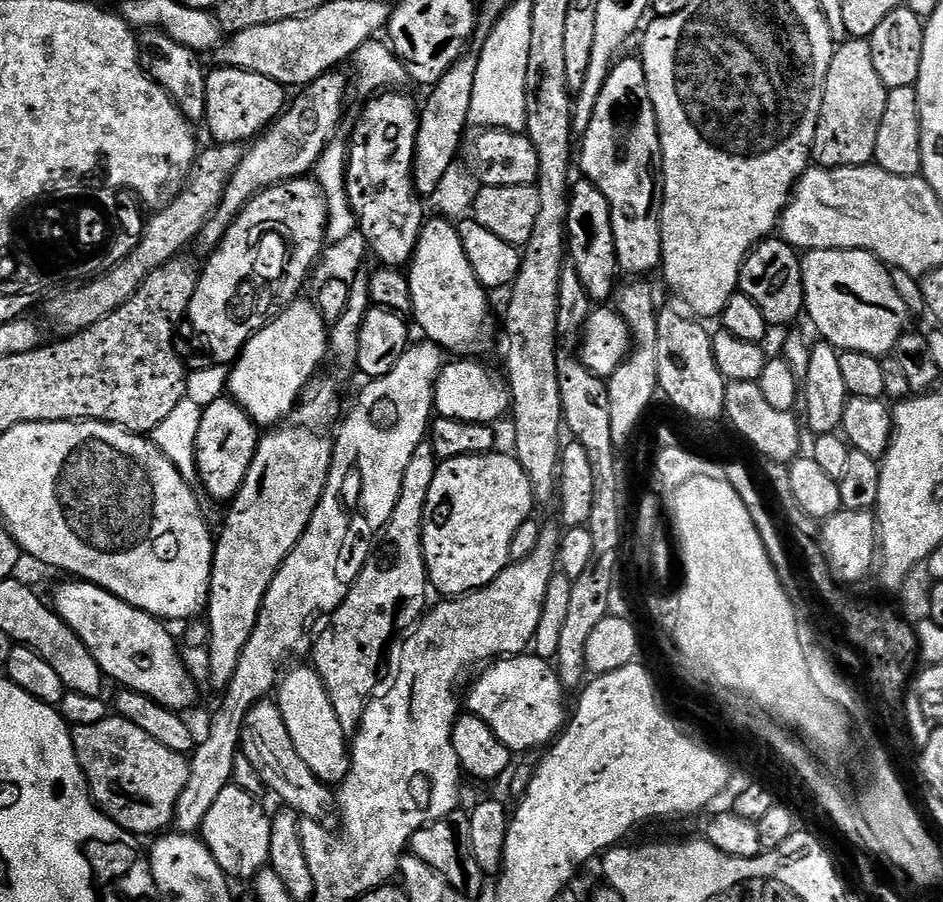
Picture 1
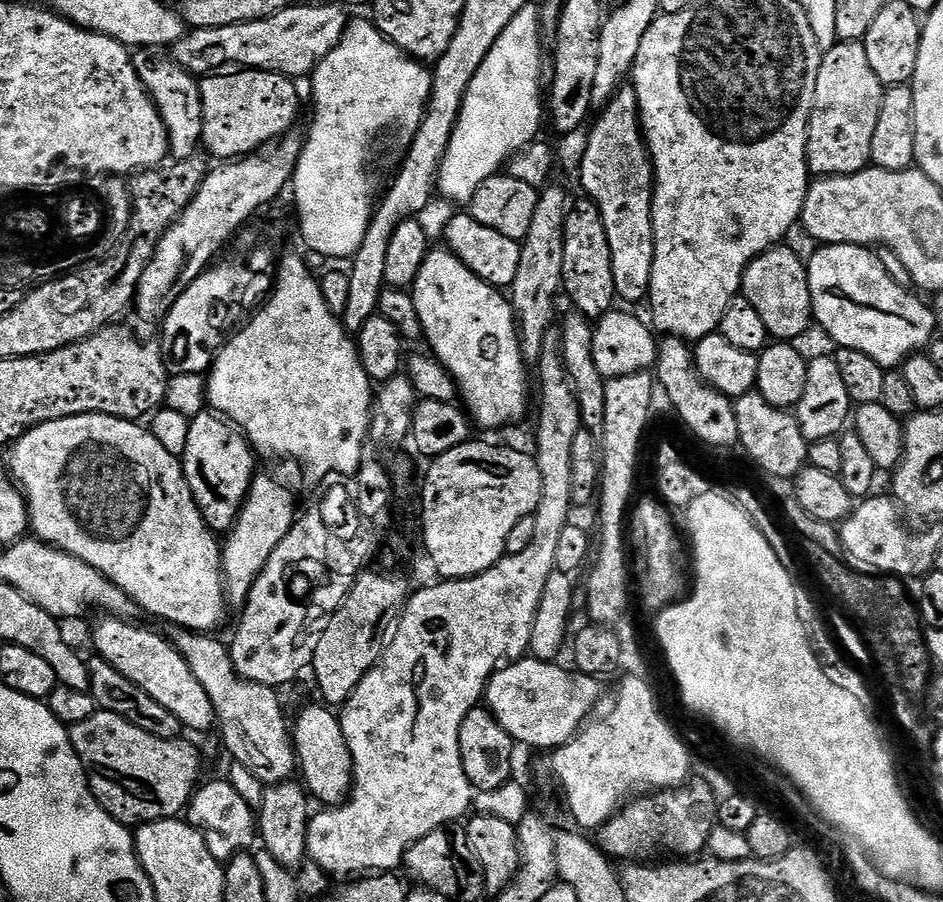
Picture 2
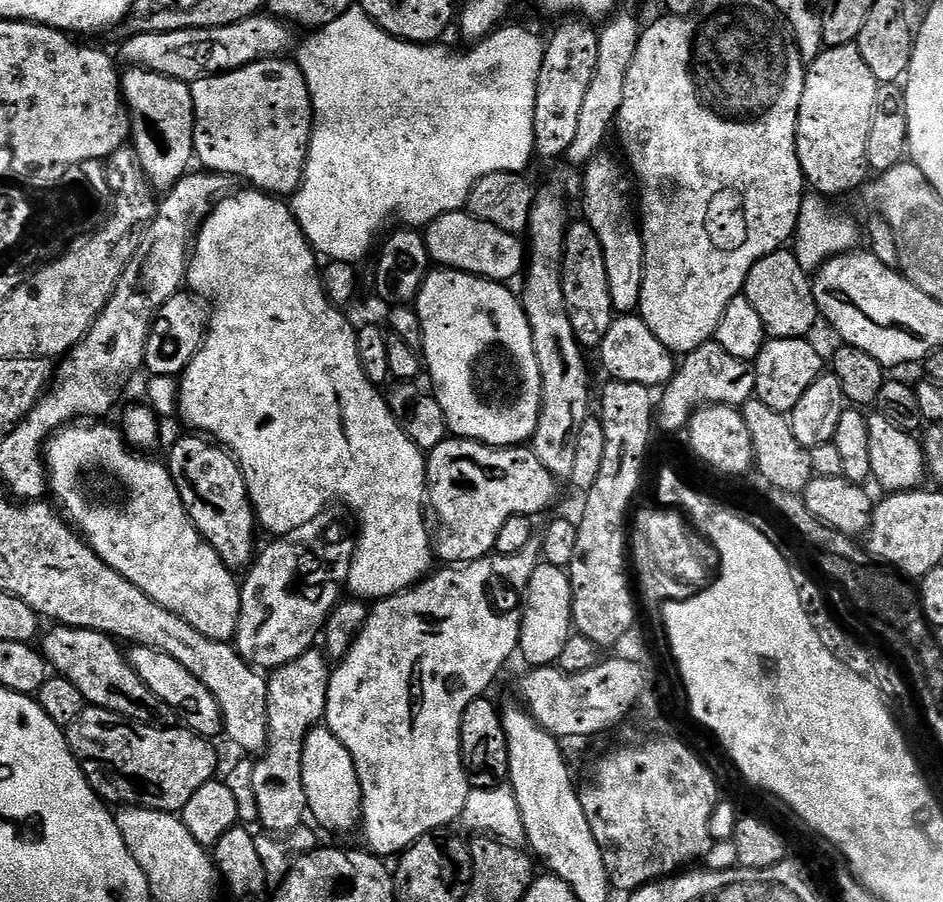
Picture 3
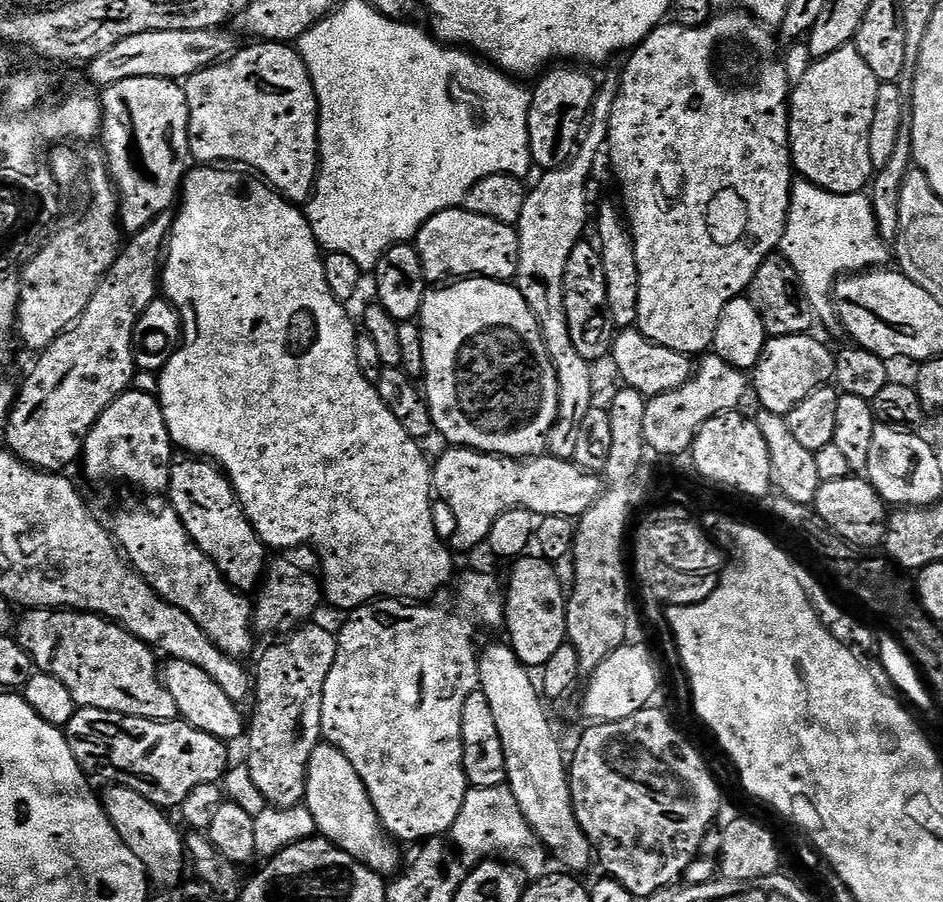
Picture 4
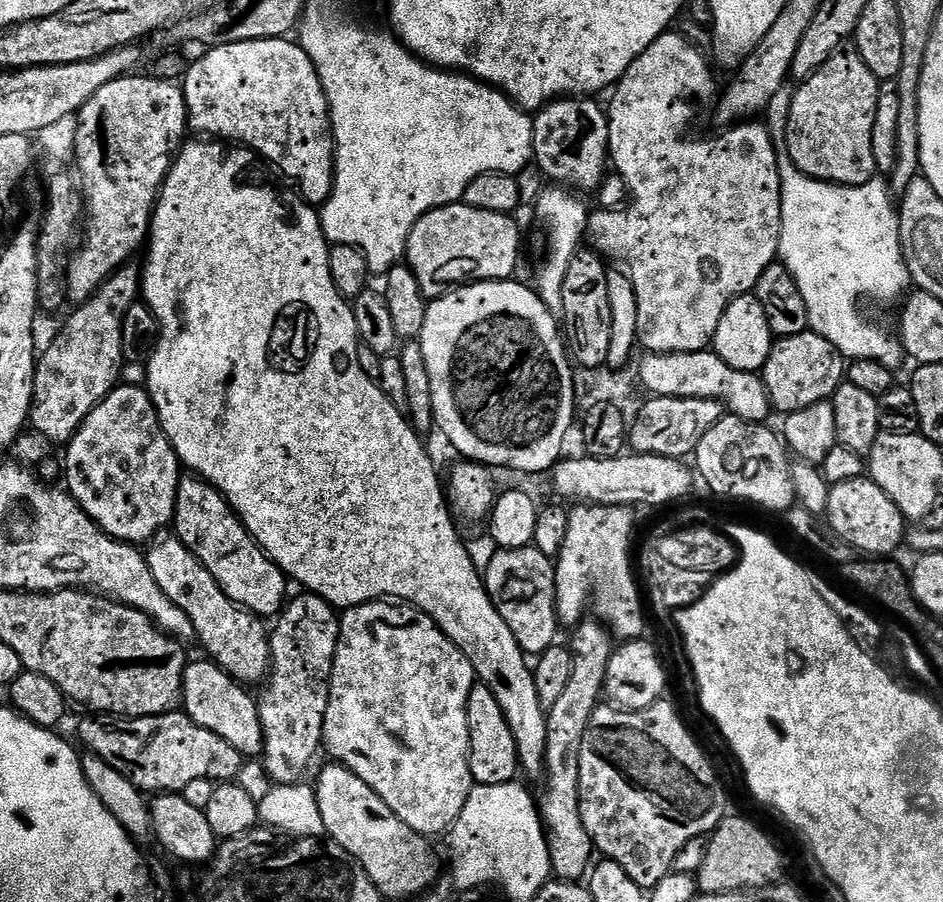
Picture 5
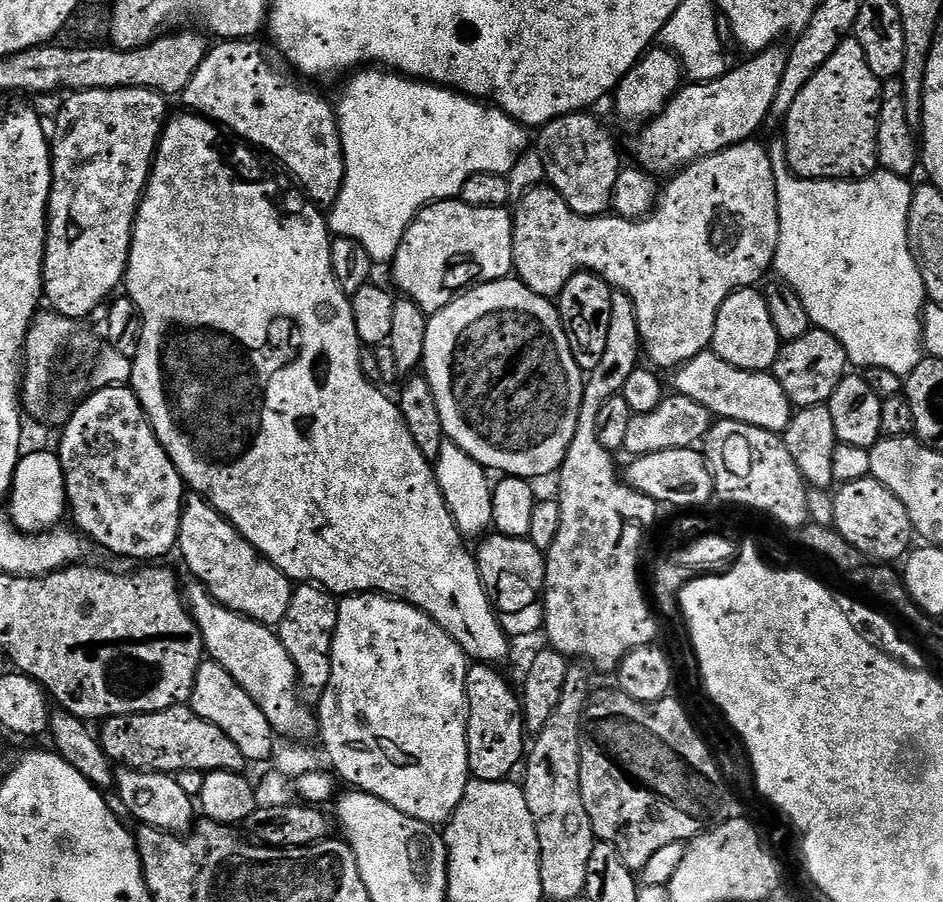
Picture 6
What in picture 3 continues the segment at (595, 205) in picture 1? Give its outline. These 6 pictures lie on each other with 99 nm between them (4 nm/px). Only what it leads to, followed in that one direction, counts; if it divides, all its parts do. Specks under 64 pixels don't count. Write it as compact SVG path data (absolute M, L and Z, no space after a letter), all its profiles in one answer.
M586 222L573 223L568 229L568 237L564 239L564 293L566 294L566 314L570 314L570 326L574 326L574 338L578 338L581 348L585 350L599 349L602 338L606 338L607 332L610 330L612 321L614 319L614 309L612 306L612 299L610 298L610 278L606 276L606 254L602 252L602 242L598 240L598 234L594 232L592 227Z

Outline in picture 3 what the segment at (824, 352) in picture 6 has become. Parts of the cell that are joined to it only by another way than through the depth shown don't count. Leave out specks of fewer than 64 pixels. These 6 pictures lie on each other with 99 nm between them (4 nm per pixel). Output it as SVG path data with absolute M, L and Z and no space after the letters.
M782 338L765 339L762 350L756 355L754 371L756 374L755 399L766 402L770 410L778 410L785 414L792 411L804 400L808 391L817 387L821 376L826 372L826 360L820 357L818 349L812 345L811 339Z

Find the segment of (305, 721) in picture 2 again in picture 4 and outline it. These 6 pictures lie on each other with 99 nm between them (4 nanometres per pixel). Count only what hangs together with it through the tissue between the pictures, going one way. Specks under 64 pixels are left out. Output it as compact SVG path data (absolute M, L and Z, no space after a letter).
M327 742L320 743L310 758L304 804L308 808L310 814L314 816L317 833L332 844L337 844L343 852L350 854L350 858L362 862L367 868L374 870L379 876L385 878L395 877L397 873L401 871L401 845L384 831L384 823L378 818L378 814L374 810L374 802L370 798L370 794L362 782L358 770L354 770L350 758L346 758L346 754L339 752L332 744Z

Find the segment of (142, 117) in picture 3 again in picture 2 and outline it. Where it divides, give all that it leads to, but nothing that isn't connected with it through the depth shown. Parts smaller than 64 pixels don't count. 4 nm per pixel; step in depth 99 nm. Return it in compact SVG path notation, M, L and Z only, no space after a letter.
M136 50L132 52L132 65L136 68L138 78L148 89L156 108L160 112L160 117L164 123L164 129L168 132L168 147L171 155L177 161L187 160L189 156L197 155L202 141L202 98L200 97L200 80L186 71L180 63L172 59L171 55L160 50Z

